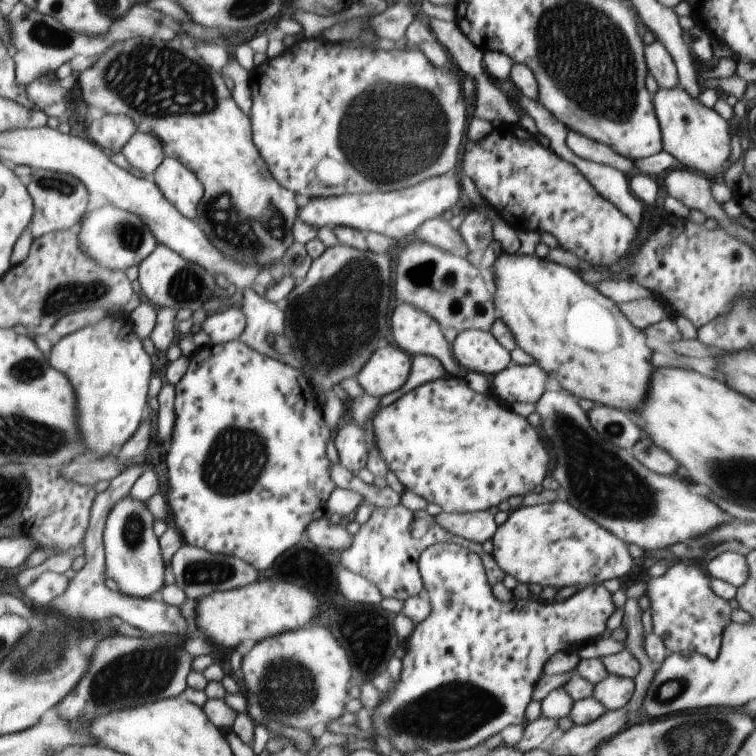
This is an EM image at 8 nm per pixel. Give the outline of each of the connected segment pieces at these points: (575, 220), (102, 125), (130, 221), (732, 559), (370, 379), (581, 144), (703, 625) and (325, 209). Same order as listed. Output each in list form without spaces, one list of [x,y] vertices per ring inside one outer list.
[[[502,122],[486,138],[468,142],[462,171],[502,218],[503,224],[517,233],[550,233],[560,247],[590,262],[594,268],[616,264],[628,255],[634,244],[638,228],[628,216],[600,196],[573,164],[540,145],[535,135],[519,124]]]
[[[107,113],[102,119],[95,120],[88,131],[101,147],[111,153],[118,153],[123,152],[139,128],[132,116]]]
[[[112,204],[89,211],[87,216],[84,216],[80,242],[82,242],[82,250],[88,256],[92,256],[98,262],[98,266],[112,270],[140,267],[146,258],[154,254],[160,243],[154,236],[152,228],[142,220],[141,216]]]
[[[722,552],[710,560],[705,568],[712,578],[722,579],[735,587],[748,580],[748,562],[740,552]]]
[[[388,345],[376,350],[364,364],[364,368],[356,374],[356,380],[364,392],[375,398],[382,398],[394,390],[399,390],[406,382],[412,366],[410,362],[412,360],[406,351],[402,352],[400,348]]]
[[[569,131],[561,144],[568,147],[576,156],[599,164],[604,164],[628,174],[633,170],[634,163],[630,158],[620,156],[601,142],[590,140],[586,135]]]
[[[681,560],[664,575],[645,580],[653,633],[663,640],[669,653],[696,652],[714,660],[723,647],[724,631],[730,626],[730,604],[712,592],[708,578],[692,566],[693,562]]]
[[[446,172],[440,176],[432,176],[424,182],[408,186],[396,191],[370,191],[364,194],[343,194],[328,198],[311,198],[300,209],[300,218],[314,228],[322,226],[350,226],[356,230],[378,232],[384,234],[392,243],[405,243],[411,239],[420,224],[435,219],[438,214],[450,210],[460,198],[460,182],[456,172]]]

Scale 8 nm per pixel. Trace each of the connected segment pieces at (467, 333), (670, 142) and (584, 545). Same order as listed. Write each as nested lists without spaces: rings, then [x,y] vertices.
[[[468,329],[459,332],[452,352],[465,372],[485,373],[492,378],[510,365],[510,352],[490,332]]]
[[[655,87],[655,111],[662,125],[664,150],[672,154],[676,165],[693,169],[708,176],[720,174],[732,156],[730,146],[730,126],[716,109],[707,108],[700,99],[678,87]]]
[[[554,501],[536,506],[522,506],[508,515],[508,520],[497,526],[490,541],[496,564],[522,584],[540,584],[584,588],[604,584],[610,578],[622,578],[632,570],[632,556],[626,544],[602,528],[570,501]]]

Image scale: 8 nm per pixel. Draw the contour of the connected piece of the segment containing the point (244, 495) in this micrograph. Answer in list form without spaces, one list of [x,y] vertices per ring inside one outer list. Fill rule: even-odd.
[[[241,339],[217,345],[204,345],[197,348],[190,359],[190,370],[177,386],[176,432],[174,432],[171,444],[167,446],[169,504],[172,517],[176,520],[178,528],[188,543],[214,554],[242,556],[246,562],[258,566],[260,570],[270,568],[280,554],[284,554],[288,548],[292,548],[294,544],[300,542],[302,532],[308,528],[308,524],[314,522],[314,519],[320,520],[326,516],[324,506],[336,488],[330,477],[332,463],[326,457],[326,446],[331,430],[323,420],[322,405],[316,404],[316,392],[314,392],[312,384],[296,368],[290,368],[288,364],[268,358],[266,354],[254,350],[251,345]]]

